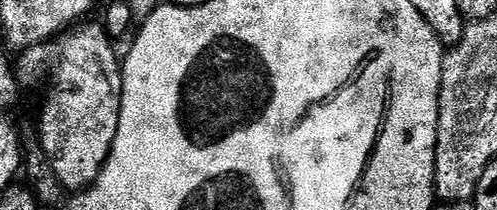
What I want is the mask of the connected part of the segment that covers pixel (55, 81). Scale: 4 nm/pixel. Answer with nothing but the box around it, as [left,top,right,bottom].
[16,23,122,194]

